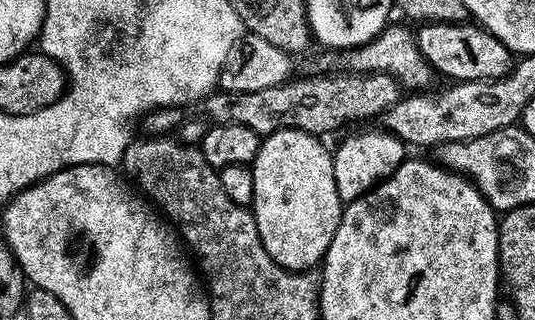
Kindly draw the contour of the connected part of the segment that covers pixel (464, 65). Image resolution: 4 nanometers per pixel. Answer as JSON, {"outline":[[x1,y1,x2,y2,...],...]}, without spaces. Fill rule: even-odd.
{"outline":[[425,23,416,30,417,46,425,62,454,82,493,81,505,77,515,64,514,54,495,35,476,23],[421,29,421,30,420,30]]}

